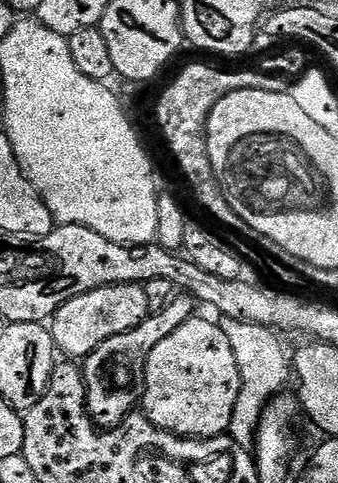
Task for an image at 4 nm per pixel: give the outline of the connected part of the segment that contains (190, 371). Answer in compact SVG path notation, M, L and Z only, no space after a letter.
M195 318L172 330L172 334L148 354L140 404L144 415L157 428L176 436L207 440L227 435L240 390L240 367L227 335L218 322Z

